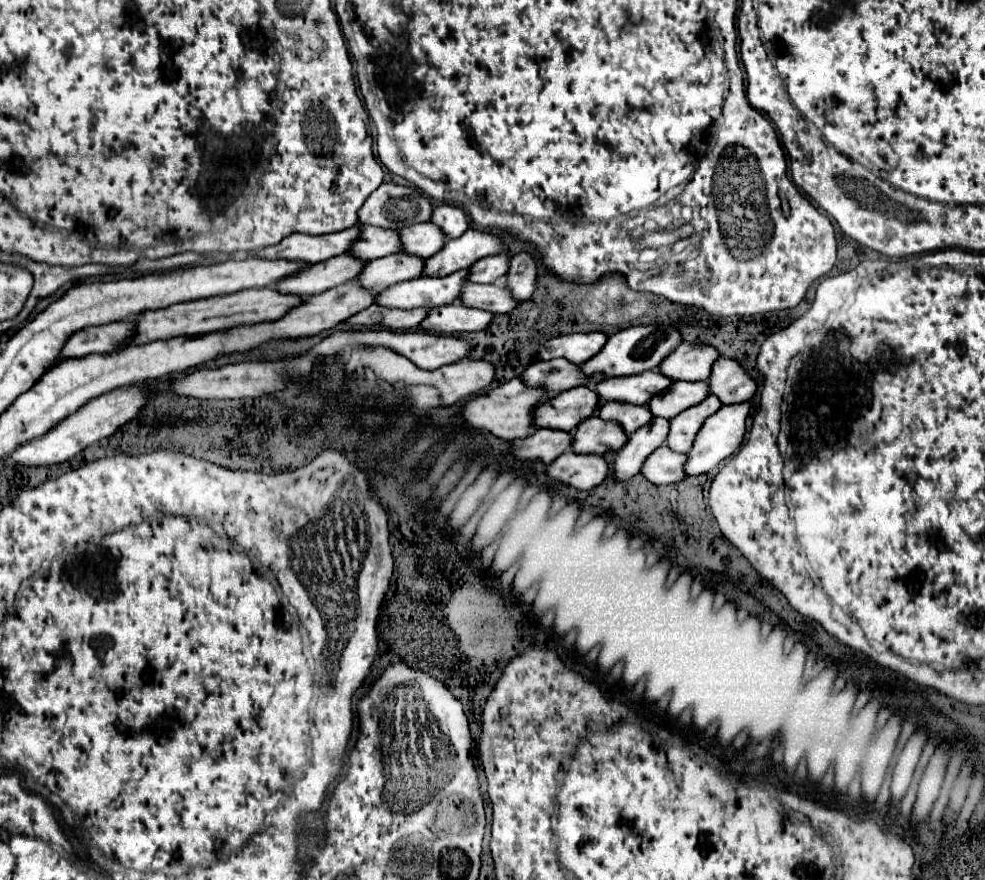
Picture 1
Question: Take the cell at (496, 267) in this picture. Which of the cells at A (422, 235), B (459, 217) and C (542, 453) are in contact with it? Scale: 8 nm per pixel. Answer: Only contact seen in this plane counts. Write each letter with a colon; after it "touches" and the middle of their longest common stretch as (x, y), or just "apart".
A: apart
B: apart
C: apart

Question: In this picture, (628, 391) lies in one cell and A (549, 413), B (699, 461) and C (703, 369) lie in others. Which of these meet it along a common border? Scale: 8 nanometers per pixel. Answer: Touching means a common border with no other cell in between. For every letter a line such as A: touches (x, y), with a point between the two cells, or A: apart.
A: touches (597, 394)
B: apart
C: touches (666, 374)

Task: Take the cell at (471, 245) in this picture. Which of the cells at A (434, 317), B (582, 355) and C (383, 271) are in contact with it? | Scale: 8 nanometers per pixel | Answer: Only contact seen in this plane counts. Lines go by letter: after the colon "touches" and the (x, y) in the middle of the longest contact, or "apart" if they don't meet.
A: apart
B: apart
C: touches (423, 267)

